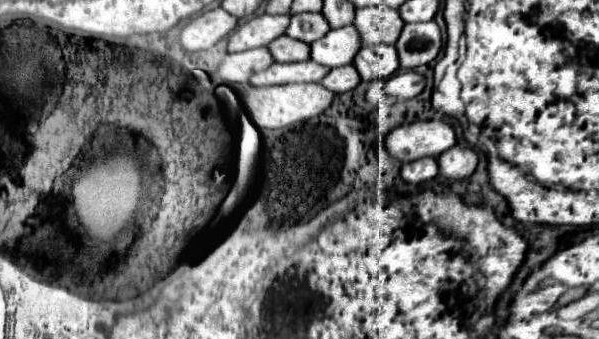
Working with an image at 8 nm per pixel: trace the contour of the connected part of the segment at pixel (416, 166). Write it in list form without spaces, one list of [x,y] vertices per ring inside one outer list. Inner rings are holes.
[[[423,157],[421,161],[409,161],[401,165],[401,177],[407,183],[423,183],[437,177],[439,165],[435,157]]]

